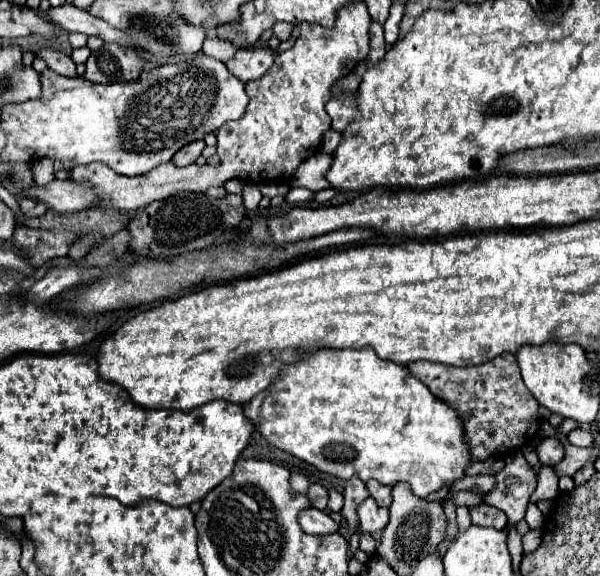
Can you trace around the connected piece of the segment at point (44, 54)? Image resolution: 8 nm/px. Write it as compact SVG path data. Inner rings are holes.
M46 48L46 50L36 52L36 56L44 58L46 64L48 64L48 68L54 70L54 72L58 72L60 76L68 76L68 78L76 78L76 76L78 76L78 72L76 72L76 64L74 64L72 58L66 56L64 52Z

